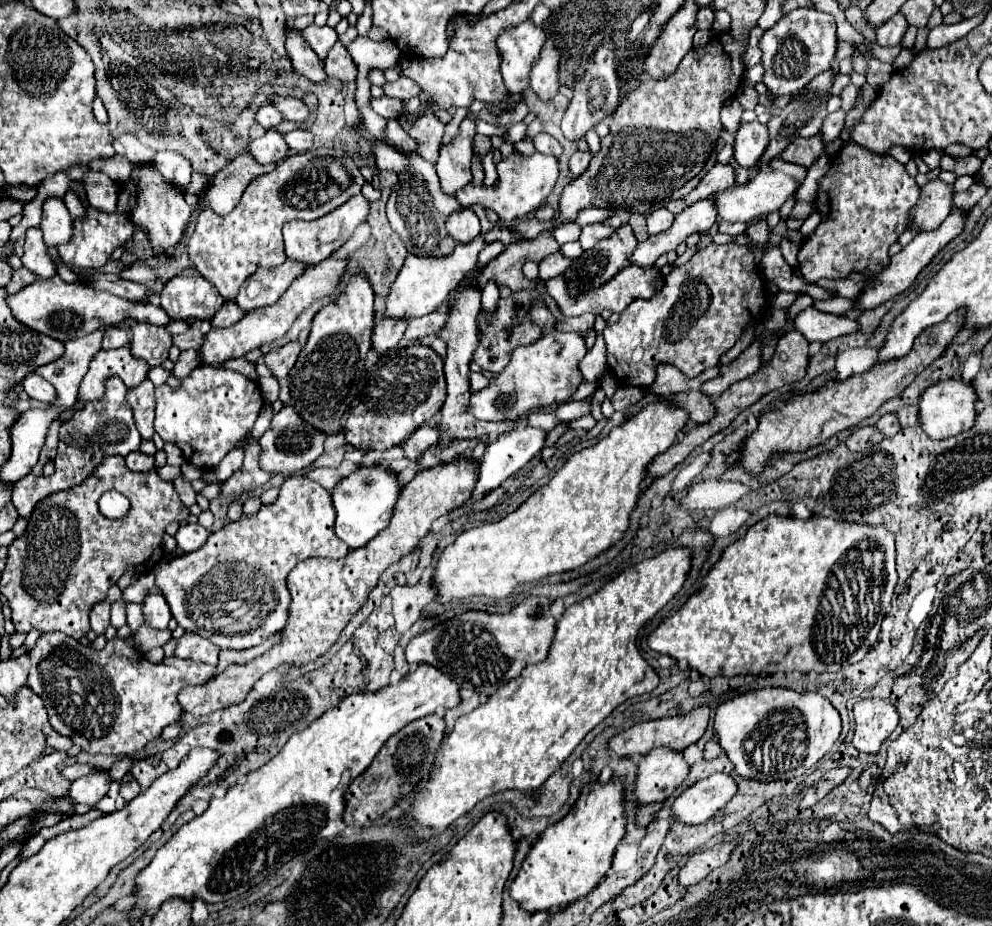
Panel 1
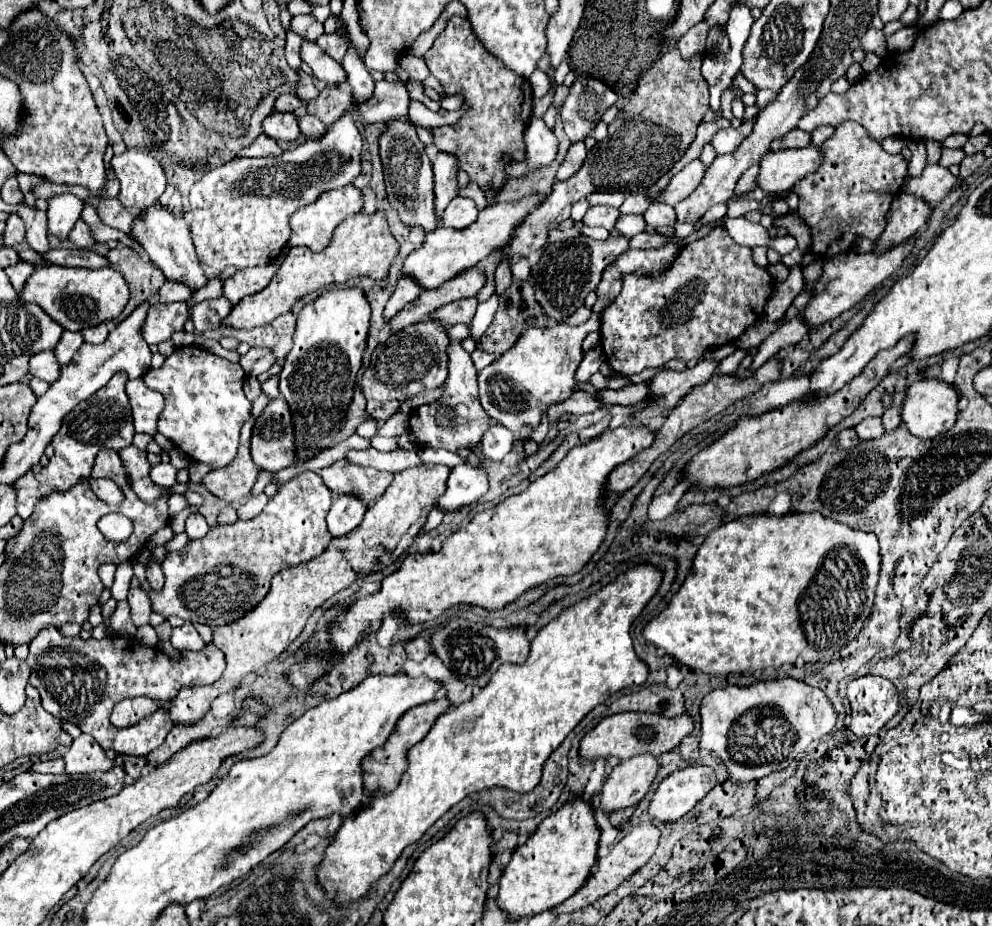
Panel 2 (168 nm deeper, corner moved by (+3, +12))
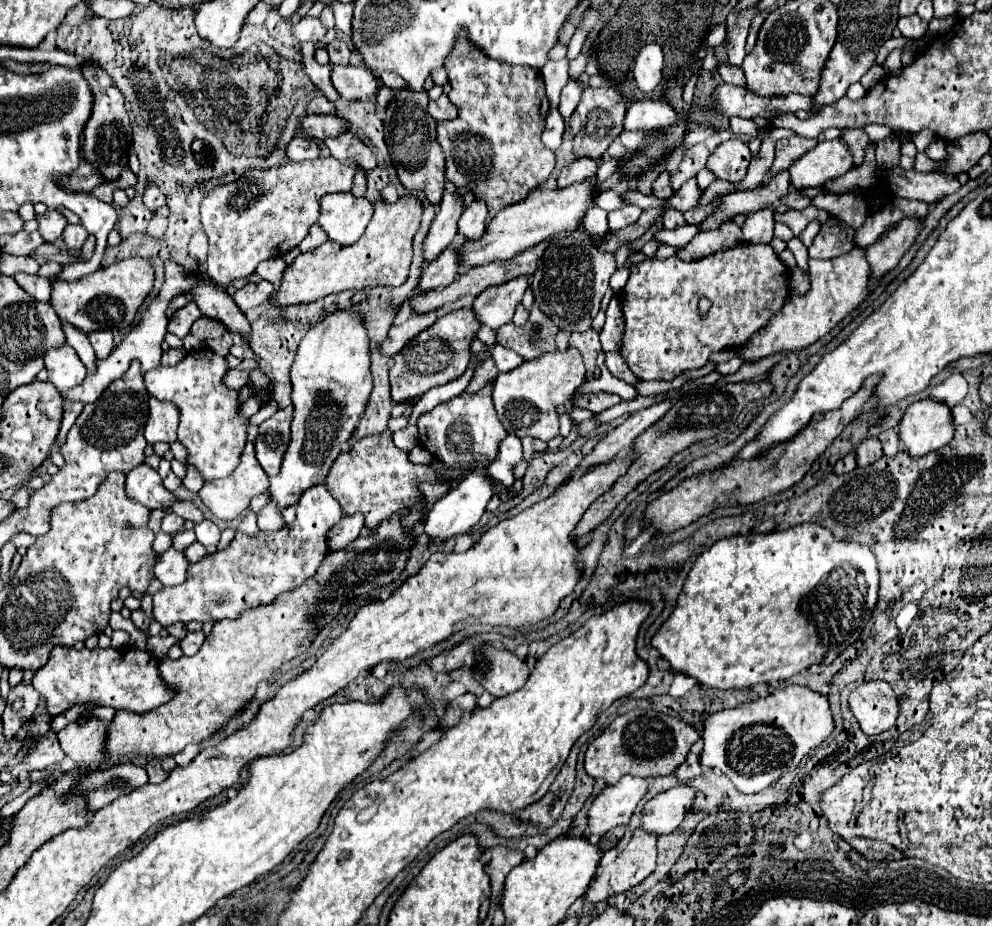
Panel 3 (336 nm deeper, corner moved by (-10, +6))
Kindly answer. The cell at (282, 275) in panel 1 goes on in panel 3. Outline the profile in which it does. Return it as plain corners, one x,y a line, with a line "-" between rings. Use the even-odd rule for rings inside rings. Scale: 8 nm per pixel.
265,280
249,282
233,294
233,300
245,312
249,308
255,308
255,306
267,302
273,292
275,292
275,284
271,284
271,282
265,282

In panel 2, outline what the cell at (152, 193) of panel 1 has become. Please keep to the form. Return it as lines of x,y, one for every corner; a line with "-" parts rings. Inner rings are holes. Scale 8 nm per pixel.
160,204
150,206
136,220
136,224
132,228
132,236
148,252
150,262
162,270
166,280
182,282
192,292
196,292
196,290
206,286
208,278
206,278
206,274
204,274
204,270
200,266
200,260
196,256
196,248
194,248
192,236
190,236
190,228
188,228
188,224
186,224
186,220
182,216
174,216
172,210
166,210

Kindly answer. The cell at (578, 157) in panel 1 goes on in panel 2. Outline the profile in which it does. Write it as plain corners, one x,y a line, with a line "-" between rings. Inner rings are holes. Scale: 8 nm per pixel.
578,142
578,144
572,144
564,162
560,164
558,172
556,172
556,180
568,180
572,174
576,174
582,164
584,164
584,158
586,158
586,146
584,142

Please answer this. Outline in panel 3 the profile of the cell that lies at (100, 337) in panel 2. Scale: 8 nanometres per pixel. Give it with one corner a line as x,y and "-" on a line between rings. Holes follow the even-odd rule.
99,330
99,332
89,332
89,342
95,350
97,358
107,358
113,350
113,332
111,330

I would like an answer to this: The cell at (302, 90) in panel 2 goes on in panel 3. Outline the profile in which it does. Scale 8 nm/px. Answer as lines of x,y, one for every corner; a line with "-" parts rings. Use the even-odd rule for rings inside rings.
313,42
303,44
301,54
303,54
303,60
301,60
303,72
305,72
305,74
309,76
309,80
325,94
327,100
335,102
335,100
339,98
339,94
337,94
337,90
333,90
333,84
331,84
331,78
329,78
331,66
329,66
329,64
327,64
327,66
321,66
321,64
315,62
315,44
313,44

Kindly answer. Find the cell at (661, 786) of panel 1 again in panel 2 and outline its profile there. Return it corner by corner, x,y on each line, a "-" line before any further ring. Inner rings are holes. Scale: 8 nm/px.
634,756
618,766
608,774
602,792
600,792
600,810
604,814
612,814
630,806
636,806
640,798
648,792
656,772
658,772
658,758

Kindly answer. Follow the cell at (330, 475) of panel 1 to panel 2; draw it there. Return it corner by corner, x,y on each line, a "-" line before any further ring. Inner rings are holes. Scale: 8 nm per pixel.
374,448
368,450
352,450
348,452
350,462
360,466
372,466
386,472
400,472
412,466
420,466
422,460
418,458
418,450
394,450
394,452
378,452

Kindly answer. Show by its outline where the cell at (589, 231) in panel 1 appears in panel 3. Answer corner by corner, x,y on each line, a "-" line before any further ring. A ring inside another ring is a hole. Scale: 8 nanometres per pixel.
625,206
625,208
619,208
619,210
609,212
609,230
615,232
615,230
627,228
629,224
637,222
637,218
639,218
641,212
643,210
637,208
637,206

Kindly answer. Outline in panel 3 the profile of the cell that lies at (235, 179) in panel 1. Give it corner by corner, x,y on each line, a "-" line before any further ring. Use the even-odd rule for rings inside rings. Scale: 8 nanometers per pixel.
295,136
287,148
285,148
287,160
293,162
301,162
301,160
315,160
319,156
319,146
315,144
315,140
305,138
305,136

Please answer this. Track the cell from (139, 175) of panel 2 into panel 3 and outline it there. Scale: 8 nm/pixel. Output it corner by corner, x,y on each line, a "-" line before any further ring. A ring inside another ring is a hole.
149,182
149,184
145,186
145,192
143,192
143,204
145,204
151,212
155,212
157,208
165,206
165,194
159,190
157,184

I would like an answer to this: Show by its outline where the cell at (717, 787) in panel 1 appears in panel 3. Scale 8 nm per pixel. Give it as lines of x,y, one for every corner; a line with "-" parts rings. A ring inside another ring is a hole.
689,784
675,786
663,794
657,794
645,804
641,826
647,832
671,834
681,826
685,814
691,810
697,792

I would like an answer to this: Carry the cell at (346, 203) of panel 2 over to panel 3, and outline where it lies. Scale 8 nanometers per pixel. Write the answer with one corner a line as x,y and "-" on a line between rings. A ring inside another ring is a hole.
351,192
329,194
321,198
321,214
317,224
329,240
339,246
355,244
373,214
373,204
367,198
357,198

